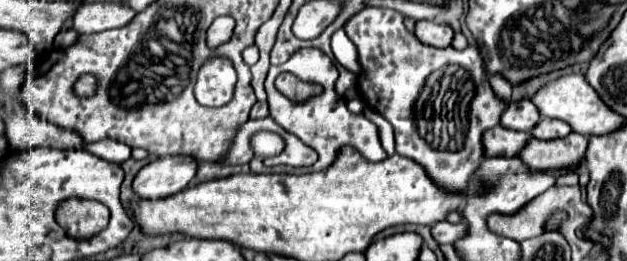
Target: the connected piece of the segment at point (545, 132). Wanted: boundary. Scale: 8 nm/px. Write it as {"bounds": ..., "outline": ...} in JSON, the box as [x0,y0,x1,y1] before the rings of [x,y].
{"bounds":[532,118,572,140],"outline":[[[540,118],[538,126],[532,128],[532,136],[534,138],[542,138],[542,140],[552,140],[552,138],[564,138],[572,132],[572,128],[562,122],[562,120],[554,120],[554,118]]]}

